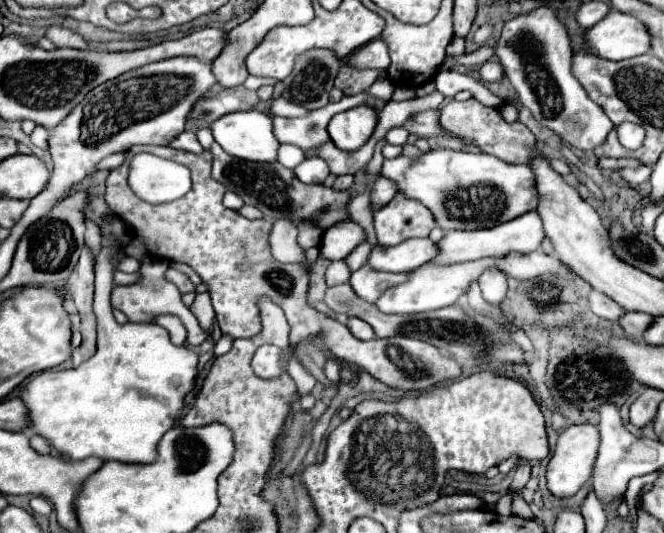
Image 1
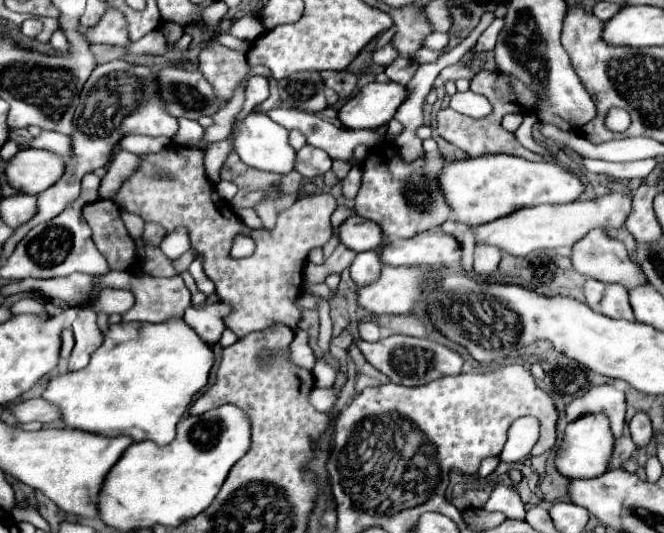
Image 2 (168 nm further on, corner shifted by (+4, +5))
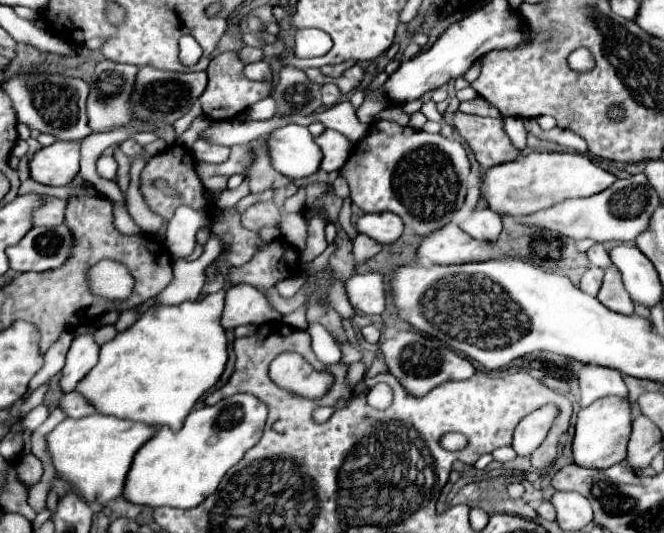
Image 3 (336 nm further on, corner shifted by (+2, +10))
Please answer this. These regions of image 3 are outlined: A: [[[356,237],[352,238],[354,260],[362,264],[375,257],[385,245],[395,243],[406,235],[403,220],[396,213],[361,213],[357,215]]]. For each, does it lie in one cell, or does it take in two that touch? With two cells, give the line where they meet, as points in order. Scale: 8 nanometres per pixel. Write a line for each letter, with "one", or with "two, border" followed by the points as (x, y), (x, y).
A: two, border (358, 232), (366, 233), (384, 245)

